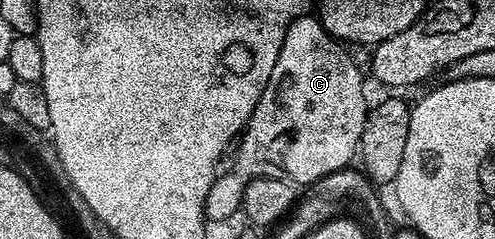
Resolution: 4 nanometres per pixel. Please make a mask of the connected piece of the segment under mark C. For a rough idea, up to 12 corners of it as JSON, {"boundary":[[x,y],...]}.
{"boundary":[[316,16],[285,28],[237,158],[205,201],[256,177],[304,187],[358,156],[365,81]]}

